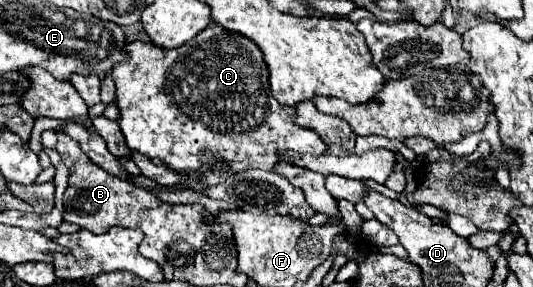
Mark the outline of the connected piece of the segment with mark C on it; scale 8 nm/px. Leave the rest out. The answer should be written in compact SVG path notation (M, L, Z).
M211 23L193 37L193 41L187 41L177 49L133 41L125 45L125 51L129 53L129 61L115 65L111 77L117 85L117 105L121 111L119 125L131 151L139 151L149 159L161 159L177 173L197 175L197 179L209 187L219 185L229 175L255 167L275 171L273 167L281 161L281 149L319 155L327 151L327 145L317 131L295 123L297 111L293 107L281 107L277 103L271 93L269 67L261 49L241 33L231 33Z

